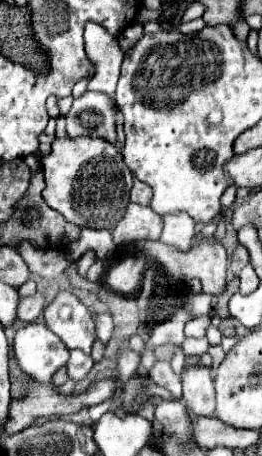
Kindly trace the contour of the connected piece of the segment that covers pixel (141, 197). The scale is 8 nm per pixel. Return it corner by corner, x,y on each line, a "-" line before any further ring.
133,181
133,189
131,189
131,201
139,203
139,205
149,205
151,201
151,187
147,183
141,181

